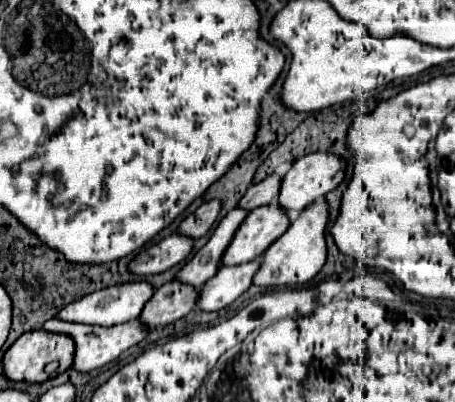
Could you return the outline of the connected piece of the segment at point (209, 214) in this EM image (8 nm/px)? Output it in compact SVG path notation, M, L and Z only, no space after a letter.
M211 199L207 203L203 203L195 213L191 213L189 217L183 219L183 223L179 227L179 233L189 235L193 239L203 237L213 227L219 211L221 211L221 201L219 199Z

